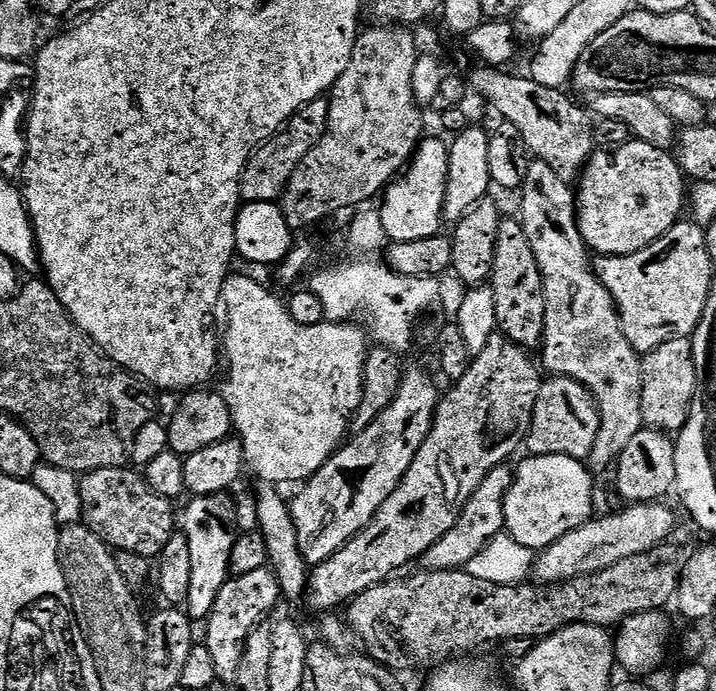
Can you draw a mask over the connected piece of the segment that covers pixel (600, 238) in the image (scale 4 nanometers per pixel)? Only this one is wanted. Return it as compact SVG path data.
M633 138L621 148L593 151L588 164L580 173L578 187L574 192L576 221L586 246L602 256L629 256L638 250L646 250L646 246L658 242L658 238L667 234L681 219L680 211L686 208L684 183L686 177L675 155L641 140Z

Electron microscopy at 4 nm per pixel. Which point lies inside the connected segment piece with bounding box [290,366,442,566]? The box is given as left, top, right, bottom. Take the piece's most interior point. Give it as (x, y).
(340, 499)

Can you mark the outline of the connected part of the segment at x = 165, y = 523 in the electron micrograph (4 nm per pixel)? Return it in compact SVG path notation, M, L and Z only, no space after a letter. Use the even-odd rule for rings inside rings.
M131 467L103 468L83 473L79 477L80 493L82 494L82 520L98 538L102 538L109 548L119 552L132 552L145 558L159 557L160 552L178 532L178 512L176 514L173 501L167 500L150 487L139 471Z

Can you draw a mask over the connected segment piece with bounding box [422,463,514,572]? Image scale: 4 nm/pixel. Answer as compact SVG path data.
M507 463L499 464L497 468L490 470L490 474L486 474L486 478L482 478L478 490L474 490L474 494L466 502L458 522L454 522L454 526L450 526L450 530L446 530L446 534L442 534L440 541L424 552L422 564L427 571L463 569L470 562L470 558L474 558L474 554L478 554L478 550L482 550L482 546L486 546L486 542L490 542L505 531L506 494L510 494L514 475L513 469L511 467L508 469L508 467Z

